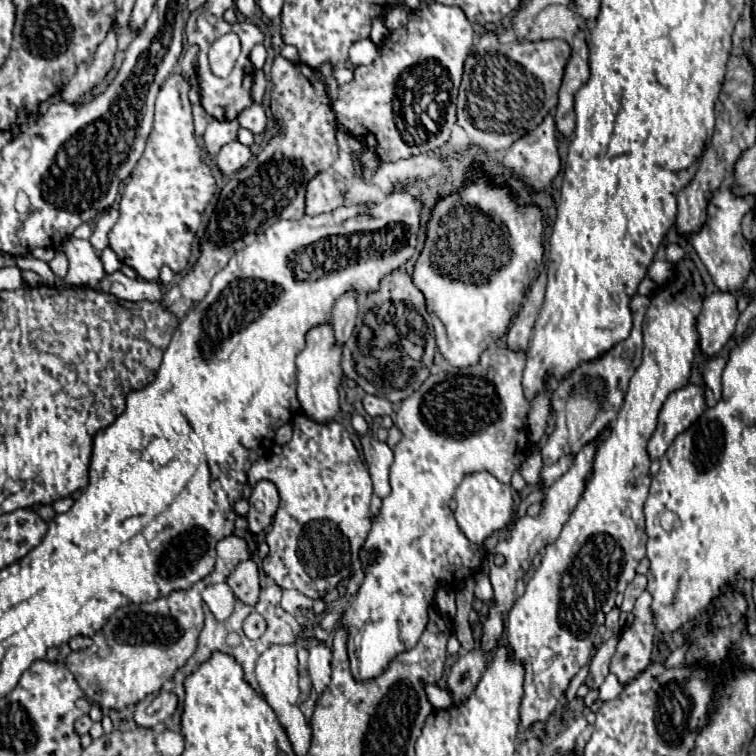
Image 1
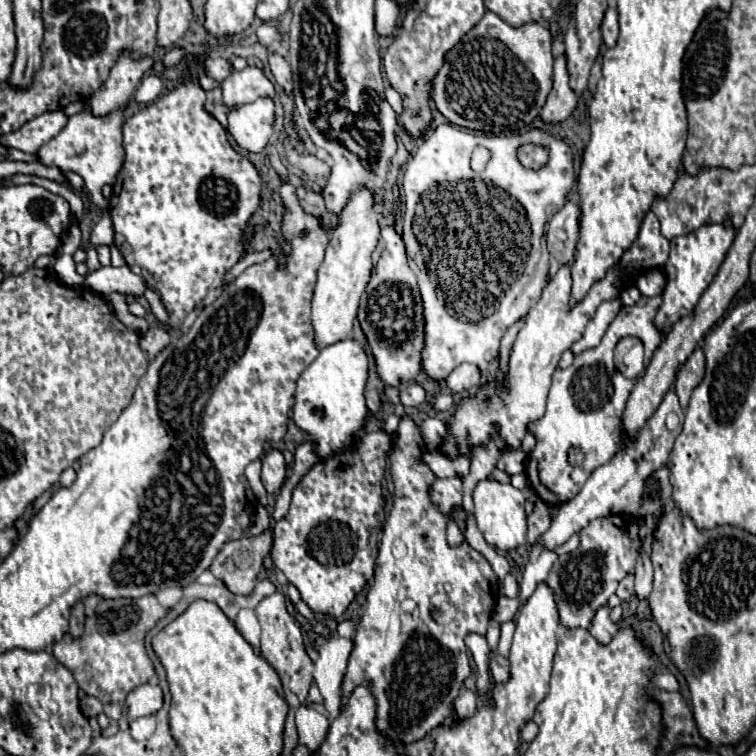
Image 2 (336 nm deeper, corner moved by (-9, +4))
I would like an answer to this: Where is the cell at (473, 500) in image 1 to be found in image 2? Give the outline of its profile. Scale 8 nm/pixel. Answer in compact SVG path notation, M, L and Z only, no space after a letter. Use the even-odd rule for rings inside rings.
M482 480L474 488L474 516L478 530L486 538L488 544L496 546L502 552L518 548L526 544L526 512L524 502L533 499L533 490L519 490L512 484L500 484L496 480Z

